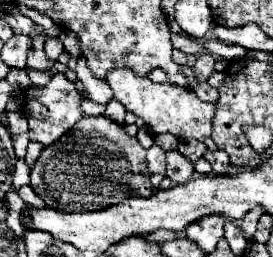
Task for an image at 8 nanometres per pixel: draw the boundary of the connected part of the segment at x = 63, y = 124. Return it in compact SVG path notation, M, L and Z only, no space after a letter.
M54 74L52 80L42 86L42 88L34 88L30 86L30 92L32 96L26 100L24 104L24 112L28 116L28 136L30 140L36 140L44 146L60 140L80 118L82 118L82 112L80 112L80 92L76 90L74 82L70 82L64 74Z

